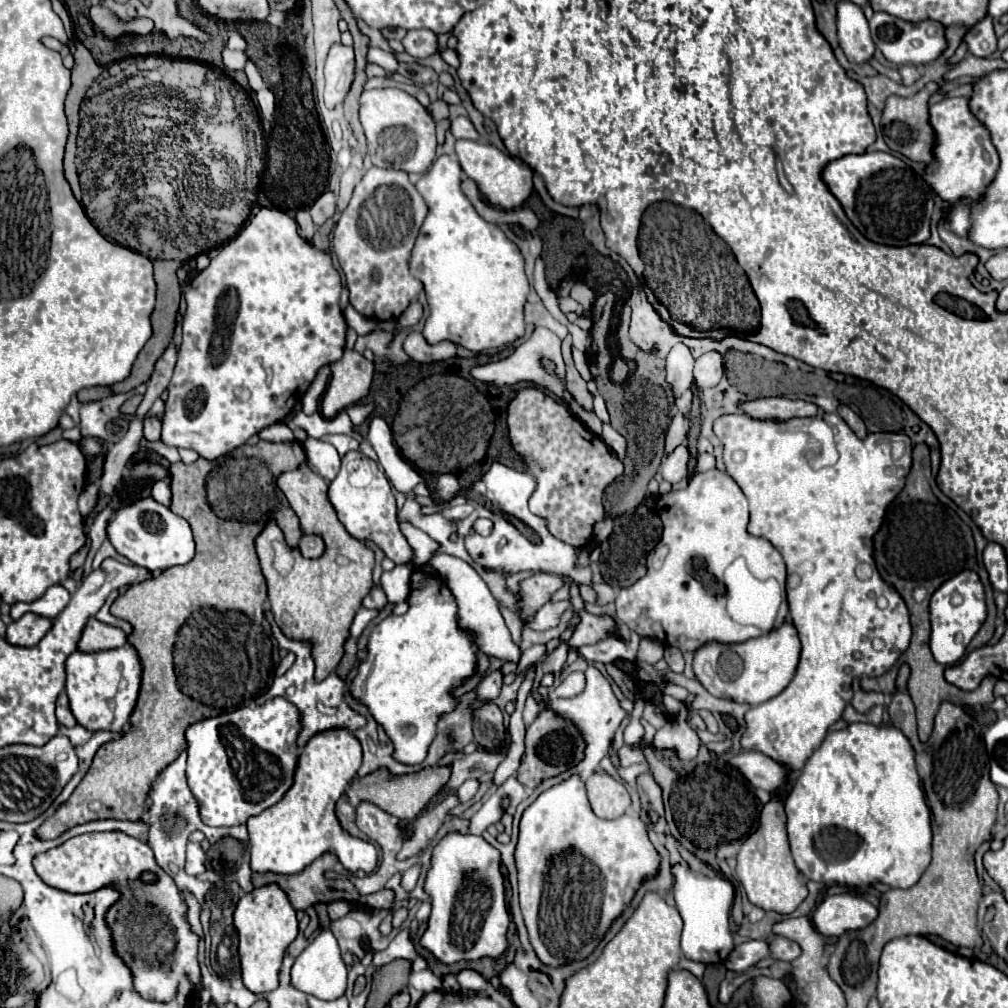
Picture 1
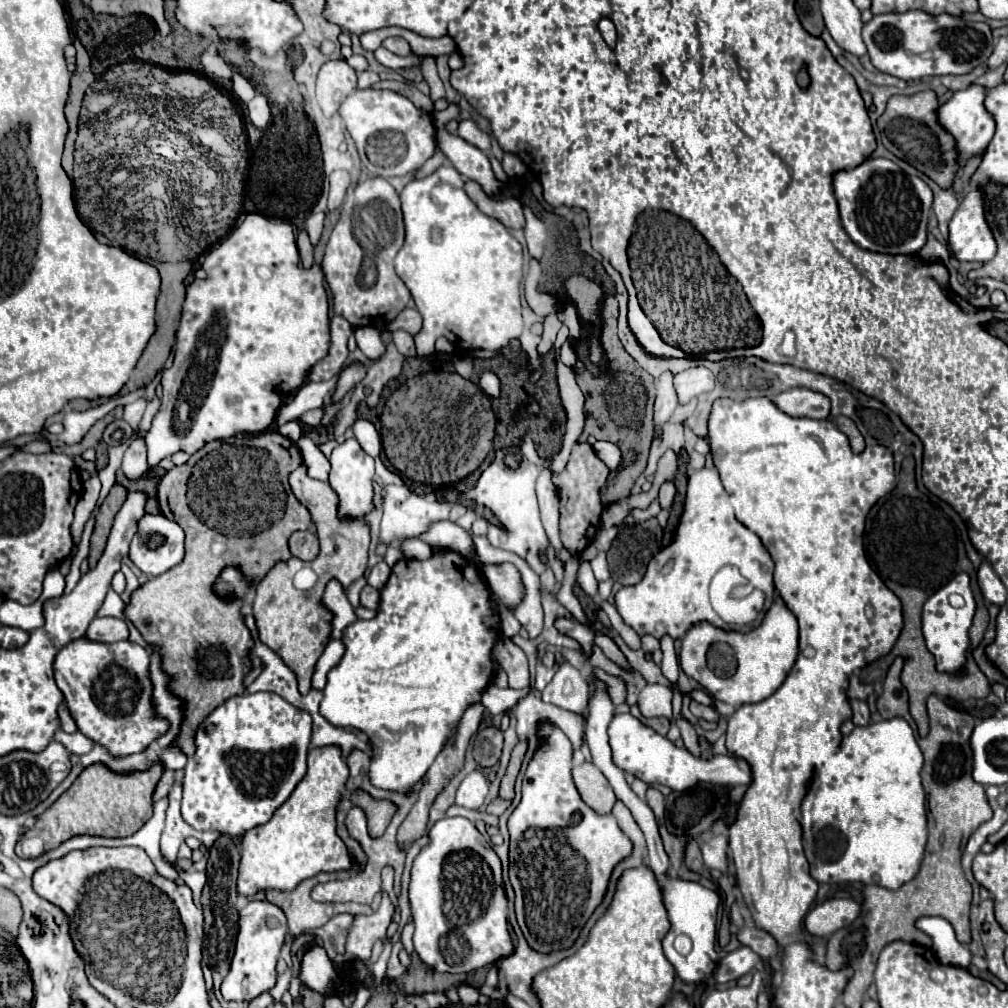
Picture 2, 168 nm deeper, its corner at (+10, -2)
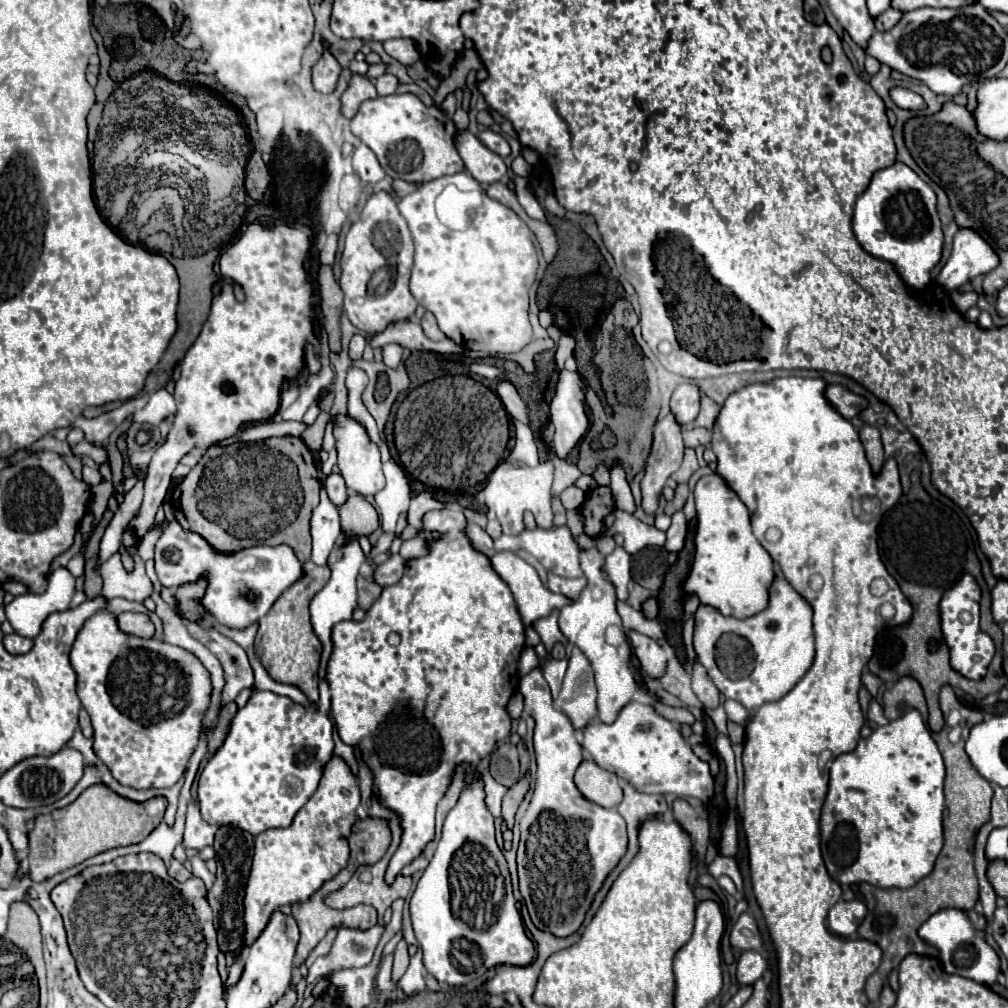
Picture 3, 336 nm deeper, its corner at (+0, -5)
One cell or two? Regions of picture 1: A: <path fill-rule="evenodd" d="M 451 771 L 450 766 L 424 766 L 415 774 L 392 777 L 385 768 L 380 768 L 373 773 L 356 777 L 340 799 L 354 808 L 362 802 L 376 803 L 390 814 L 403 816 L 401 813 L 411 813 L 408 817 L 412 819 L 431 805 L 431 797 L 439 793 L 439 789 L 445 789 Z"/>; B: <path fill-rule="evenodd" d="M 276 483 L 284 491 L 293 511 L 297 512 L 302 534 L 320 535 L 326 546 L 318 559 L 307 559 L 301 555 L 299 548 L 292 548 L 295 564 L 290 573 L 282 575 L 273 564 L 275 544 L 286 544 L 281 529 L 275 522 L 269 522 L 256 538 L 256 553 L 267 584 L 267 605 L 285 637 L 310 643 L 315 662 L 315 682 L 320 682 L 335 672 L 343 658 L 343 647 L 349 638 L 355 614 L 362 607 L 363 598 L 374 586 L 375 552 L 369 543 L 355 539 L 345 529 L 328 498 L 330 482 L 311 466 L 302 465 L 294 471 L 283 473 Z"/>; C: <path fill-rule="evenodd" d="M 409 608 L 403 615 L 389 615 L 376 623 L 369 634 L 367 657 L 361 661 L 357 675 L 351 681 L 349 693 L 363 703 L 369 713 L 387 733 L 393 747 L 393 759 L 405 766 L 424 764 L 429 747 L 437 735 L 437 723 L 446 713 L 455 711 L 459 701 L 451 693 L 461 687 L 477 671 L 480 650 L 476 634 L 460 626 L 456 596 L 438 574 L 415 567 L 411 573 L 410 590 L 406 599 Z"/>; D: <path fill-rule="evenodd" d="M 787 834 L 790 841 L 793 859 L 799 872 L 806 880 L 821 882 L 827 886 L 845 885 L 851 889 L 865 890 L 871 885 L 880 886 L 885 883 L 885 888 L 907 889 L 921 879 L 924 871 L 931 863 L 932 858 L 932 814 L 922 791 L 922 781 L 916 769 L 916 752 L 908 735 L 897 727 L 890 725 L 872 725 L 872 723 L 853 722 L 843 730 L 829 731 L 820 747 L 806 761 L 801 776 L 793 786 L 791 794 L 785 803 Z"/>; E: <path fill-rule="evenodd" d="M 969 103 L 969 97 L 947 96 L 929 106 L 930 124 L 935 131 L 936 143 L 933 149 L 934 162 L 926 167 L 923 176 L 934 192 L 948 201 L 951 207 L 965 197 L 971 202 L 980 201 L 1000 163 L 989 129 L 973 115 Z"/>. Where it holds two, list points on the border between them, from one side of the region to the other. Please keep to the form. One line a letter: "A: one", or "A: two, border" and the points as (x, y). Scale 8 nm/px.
A: one
B: one
C: one
D: one
E: one

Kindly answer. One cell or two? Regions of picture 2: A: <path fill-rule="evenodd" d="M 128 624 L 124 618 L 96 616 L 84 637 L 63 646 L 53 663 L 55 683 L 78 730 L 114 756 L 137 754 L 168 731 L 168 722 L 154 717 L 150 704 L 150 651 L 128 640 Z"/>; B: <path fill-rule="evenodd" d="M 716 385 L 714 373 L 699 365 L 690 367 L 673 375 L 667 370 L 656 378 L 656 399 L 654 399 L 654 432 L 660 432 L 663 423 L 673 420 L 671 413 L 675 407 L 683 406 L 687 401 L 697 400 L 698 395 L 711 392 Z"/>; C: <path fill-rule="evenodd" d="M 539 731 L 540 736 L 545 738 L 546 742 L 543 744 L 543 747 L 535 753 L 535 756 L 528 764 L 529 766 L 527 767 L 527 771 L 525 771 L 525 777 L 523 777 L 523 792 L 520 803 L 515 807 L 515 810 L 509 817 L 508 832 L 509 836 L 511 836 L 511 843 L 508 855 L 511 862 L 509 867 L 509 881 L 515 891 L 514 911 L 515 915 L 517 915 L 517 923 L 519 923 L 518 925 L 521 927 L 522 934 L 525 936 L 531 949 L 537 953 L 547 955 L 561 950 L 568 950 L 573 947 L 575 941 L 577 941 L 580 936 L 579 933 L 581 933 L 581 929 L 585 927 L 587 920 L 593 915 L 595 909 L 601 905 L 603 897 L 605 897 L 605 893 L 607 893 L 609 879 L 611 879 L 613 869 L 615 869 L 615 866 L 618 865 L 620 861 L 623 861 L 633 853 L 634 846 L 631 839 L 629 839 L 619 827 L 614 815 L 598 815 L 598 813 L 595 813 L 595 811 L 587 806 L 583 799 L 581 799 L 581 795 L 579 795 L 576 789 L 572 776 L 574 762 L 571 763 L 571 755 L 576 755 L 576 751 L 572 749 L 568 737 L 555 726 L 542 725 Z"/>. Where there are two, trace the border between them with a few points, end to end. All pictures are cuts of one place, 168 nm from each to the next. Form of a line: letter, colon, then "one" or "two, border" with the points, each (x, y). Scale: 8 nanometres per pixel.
A: two, border (84, 637), (99, 642), (127, 640)
B: two, border (674, 375), (673, 385), (677, 402), (680, 405)
C: one

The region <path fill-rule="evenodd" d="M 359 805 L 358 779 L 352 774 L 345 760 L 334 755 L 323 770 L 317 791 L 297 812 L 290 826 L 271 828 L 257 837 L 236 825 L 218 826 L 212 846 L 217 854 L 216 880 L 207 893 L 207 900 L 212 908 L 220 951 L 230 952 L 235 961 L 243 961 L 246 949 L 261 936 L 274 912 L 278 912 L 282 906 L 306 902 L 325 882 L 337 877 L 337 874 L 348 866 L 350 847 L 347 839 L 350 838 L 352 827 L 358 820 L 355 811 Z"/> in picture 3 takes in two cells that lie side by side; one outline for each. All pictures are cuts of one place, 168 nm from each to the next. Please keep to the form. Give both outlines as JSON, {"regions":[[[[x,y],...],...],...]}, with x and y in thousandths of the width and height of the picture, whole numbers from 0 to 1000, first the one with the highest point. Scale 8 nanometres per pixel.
{"regions":[[[[331,749],[320,764],[314,785],[295,806],[291,816],[284,821],[263,823],[252,830],[250,859],[241,892],[243,926],[238,948],[259,929],[272,905],[280,899],[304,895],[322,875],[334,870],[345,859],[344,832],[355,813],[352,805],[356,799],[355,773],[342,754]]],[[[234,818],[216,819],[210,840],[213,841],[213,847],[215,847],[213,849],[215,866],[213,876],[205,886],[205,893],[210,901],[216,938],[218,943],[228,944],[233,953],[241,953],[241,948],[237,947],[242,939],[241,892],[250,859],[252,829]]]]}

